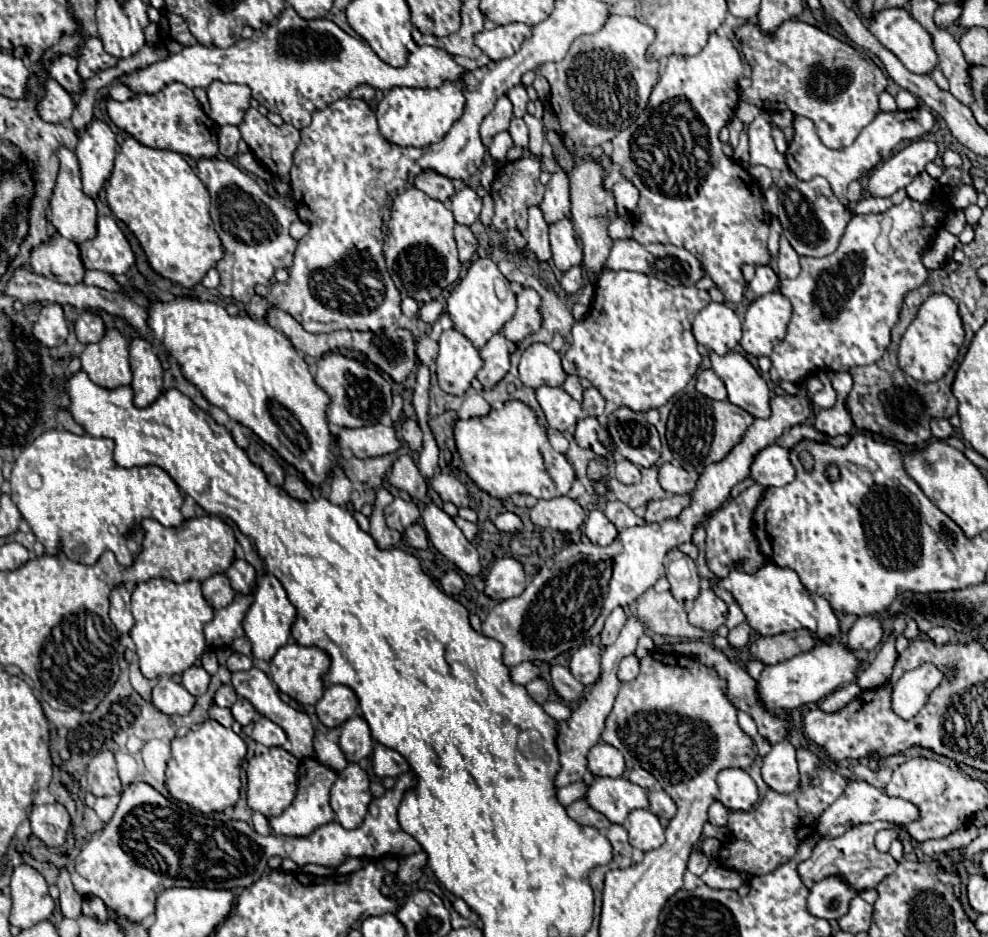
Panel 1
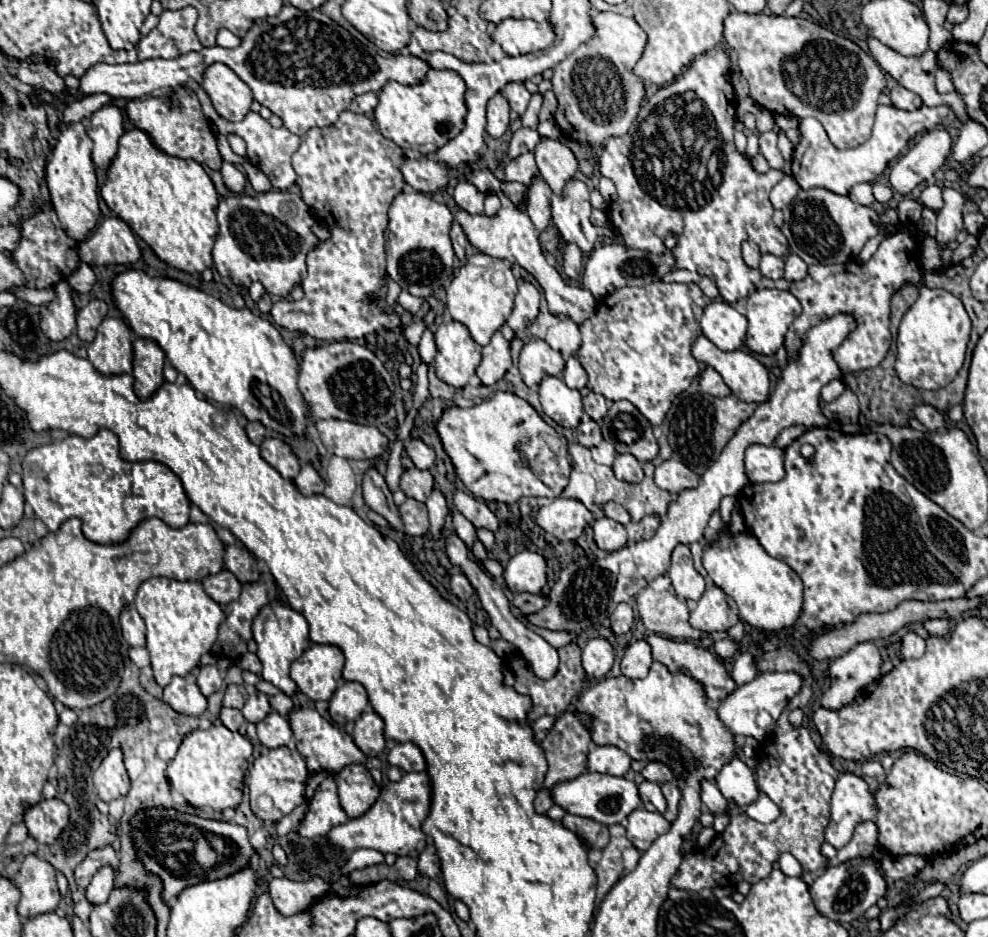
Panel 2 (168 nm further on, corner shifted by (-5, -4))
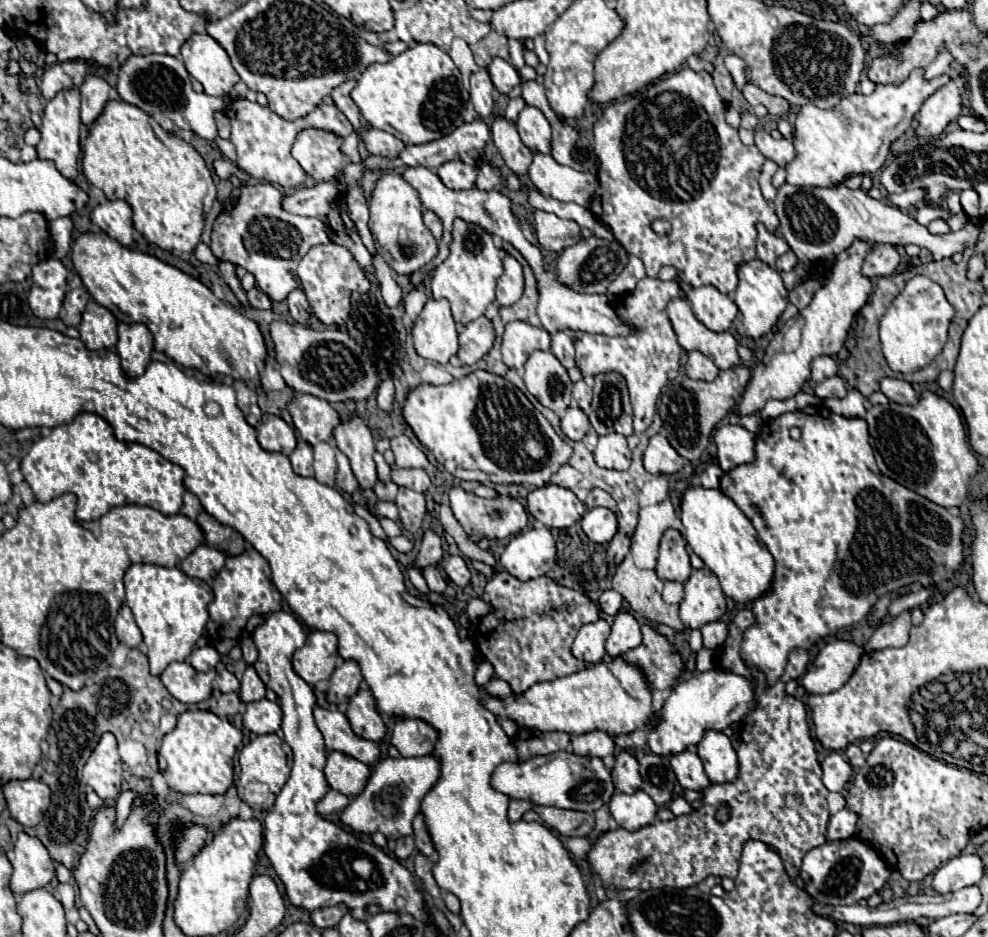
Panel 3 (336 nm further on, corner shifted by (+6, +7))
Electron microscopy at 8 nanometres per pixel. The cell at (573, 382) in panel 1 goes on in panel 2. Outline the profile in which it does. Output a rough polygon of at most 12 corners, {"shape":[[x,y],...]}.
{"shape":[[569,356],[563,380],[569,388],[587,386],[587,372],[577,356]]}

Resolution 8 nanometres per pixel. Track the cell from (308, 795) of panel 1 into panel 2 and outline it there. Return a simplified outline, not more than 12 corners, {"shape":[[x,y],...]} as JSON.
{"shape":[[331,772],[307,780],[303,838],[319,838],[349,820]]}

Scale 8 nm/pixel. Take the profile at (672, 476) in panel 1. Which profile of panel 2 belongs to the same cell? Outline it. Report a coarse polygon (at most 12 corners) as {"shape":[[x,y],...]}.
{"shape":[[669,458],[655,468],[655,484],[671,494],[695,488],[699,476]]}

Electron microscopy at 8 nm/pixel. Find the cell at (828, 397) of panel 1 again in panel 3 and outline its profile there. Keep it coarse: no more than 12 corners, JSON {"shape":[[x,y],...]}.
{"shape":[[832,357],[812,361],[812,381],[822,383],[838,375],[838,363]]}

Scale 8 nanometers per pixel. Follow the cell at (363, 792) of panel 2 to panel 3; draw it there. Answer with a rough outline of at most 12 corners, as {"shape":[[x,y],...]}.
{"shape":[[328,753],[324,775],[332,789],[356,797],[370,767]]}

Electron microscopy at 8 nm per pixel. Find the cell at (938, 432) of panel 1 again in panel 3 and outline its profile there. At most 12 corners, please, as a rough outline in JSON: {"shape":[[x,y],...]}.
{"shape":[[886,377],[880,391],[900,405],[916,405],[918,393],[908,381]]}

